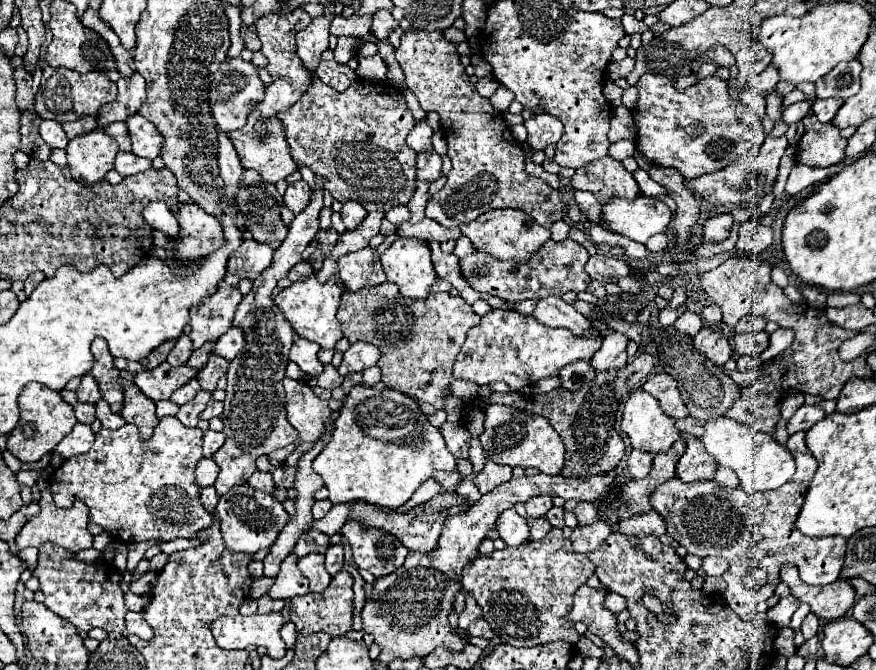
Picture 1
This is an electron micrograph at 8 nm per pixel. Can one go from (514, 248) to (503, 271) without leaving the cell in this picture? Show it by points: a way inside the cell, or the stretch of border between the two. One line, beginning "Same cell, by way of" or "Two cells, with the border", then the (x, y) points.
Two cells, with the border (476, 249), (485, 250), (485, 252), (492, 254), (499, 260), (525, 261), (531, 257), (531, 254), (540, 250), (547, 240), (551, 239)

